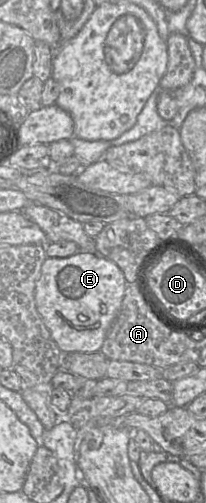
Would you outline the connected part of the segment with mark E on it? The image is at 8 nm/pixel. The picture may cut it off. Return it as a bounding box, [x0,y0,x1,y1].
[35,253,126,353]

